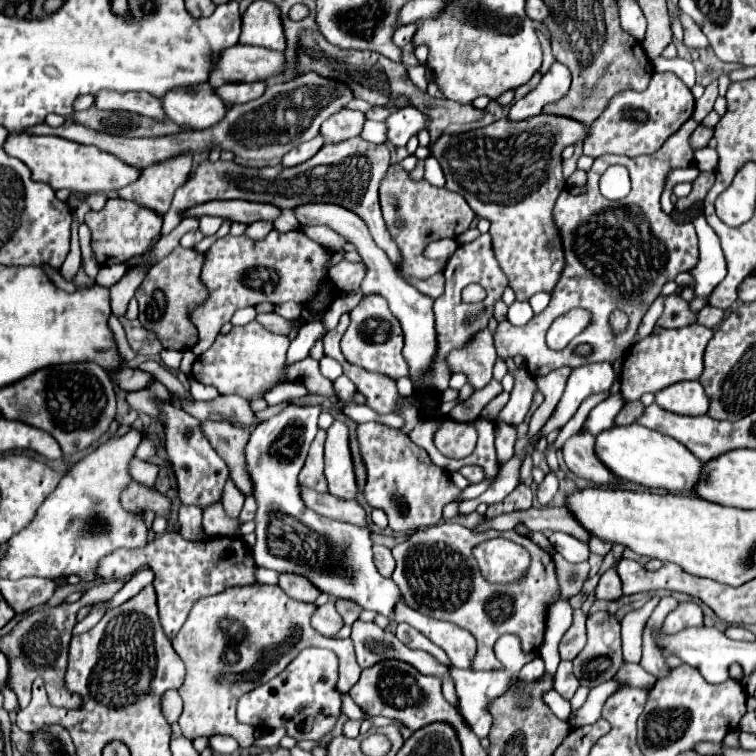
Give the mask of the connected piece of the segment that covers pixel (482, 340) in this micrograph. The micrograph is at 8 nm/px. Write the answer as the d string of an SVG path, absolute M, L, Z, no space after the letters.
M484 328L478 334L474 334L474 338L468 342L468 346L464 346L460 350L452 350L446 356L446 364L452 374L464 372L468 383L475 390L479 390L492 380L496 359L497 353L494 342L492 342L492 334L488 328Z

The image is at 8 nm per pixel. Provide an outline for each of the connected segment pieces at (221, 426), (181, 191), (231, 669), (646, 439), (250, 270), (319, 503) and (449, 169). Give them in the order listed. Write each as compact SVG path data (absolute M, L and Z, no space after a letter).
M202 422L202 430L208 436L214 450L218 450L220 458L226 462L230 470L230 478L238 486L244 496L252 496L252 480L248 474L248 466L244 462L244 446L248 444L248 430L242 426L232 426L230 422Z
M350 138L338 144L326 144L308 162L292 168L286 168L282 164L266 166L266 168L246 168L232 160L216 160L216 162L204 160L198 164L194 174L190 174L188 182L184 182L184 186L176 190L172 208L168 210L168 214L164 214L162 234L170 234L176 228L176 224L180 224L180 212L184 212L188 206L198 206L210 200L240 198L248 202L268 202L280 210L296 208L310 202L328 202L328 204L344 206L354 214L358 214L370 228L376 246L380 246L388 254L390 262L396 268L400 268L402 254L396 242L392 240L392 236L388 234L378 202L378 186L388 166L390 166L390 152L386 144L370 144L364 142L362 138Z
M256 584L256 586L232 586L226 588L224 592L216 596L206 596L194 602L188 620L184 622L182 630L174 638L174 650L180 656L180 660L186 664L186 680L180 686L180 696L184 700L184 712L178 720L182 734L190 740L198 736L214 736L214 734L224 734L232 736L240 748L250 748L256 740L256 726L248 726L236 720L236 702L242 694L254 690L256 686L262 686L264 682L272 680L278 676L290 662L292 658L308 648L328 648L334 650L338 656L338 682L336 688L346 694L350 688L358 682L362 668L356 662L354 656L354 646L352 640L332 640L322 636L310 626L310 616L314 614L316 606L292 600L280 590L280 586L268 586L268 584Z
M640 424L612 426L600 432L596 436L596 456L604 466L608 466L608 470L612 470L614 476L622 480L674 494L692 492L702 474L702 462L694 458L686 446L680 446L680 442Z
M272 230L262 240L232 234L218 238L206 252L202 270L202 280L208 290L208 298L192 310L194 324L198 330L198 342L192 348L192 352L196 356L206 352L214 344L220 326L230 322L232 314L238 308L256 306L260 302L277 305L288 300L303 305L313 304L316 308L326 306L325 303L318 302L318 294L326 294L328 290L332 290L332 282L326 274L328 260L330 252L314 240L310 240L306 234L302 234L302 230Z
M300 486L300 494L304 498L304 506L310 506L310 510L314 510L320 516L350 522L356 526L368 526L366 512L354 500L340 500L332 494L320 494L318 490L308 490L306 486Z
M538 114L522 122L508 122L508 118L502 118L490 126L474 128L460 134L444 132L436 142L432 142L432 146L428 146L432 156L444 170L446 188L462 194L476 216L488 218L492 222L492 248L518 300L528 300L536 292L550 292L562 274L564 250L560 244L560 234L552 222L554 202L564 188L560 152L576 140L582 140L586 130L588 126L572 118Z

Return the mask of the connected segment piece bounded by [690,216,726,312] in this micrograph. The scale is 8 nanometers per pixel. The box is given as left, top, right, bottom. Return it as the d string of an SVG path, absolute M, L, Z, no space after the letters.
M698 216L694 220L694 228L698 234L700 260L690 270L690 274L696 282L694 284L694 298L690 300L690 306L692 306L692 312L700 312L706 306L706 300L712 294L712 290L724 280L726 260L722 256L720 240L718 240L716 232L708 226L704 216Z

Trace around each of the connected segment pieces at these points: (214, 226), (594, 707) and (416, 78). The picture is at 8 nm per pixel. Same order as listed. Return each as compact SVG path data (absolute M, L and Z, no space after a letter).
M203 216L200 218L199 229L205 237L211 236L217 232L225 221L227 221L227 219L214 216Z
M608 680L608 682L604 682L604 684L596 686L596 688L592 688L590 694L588 694L588 698L586 698L586 702L582 704L582 708L576 710L570 716L570 720L568 720L570 730L586 726L586 724L594 724L596 720L600 720L600 712L602 712L604 702L608 700L608 696L612 692L620 690L620 686L624 686L624 684L618 682L618 680Z
M412 66L412 68L408 68L408 74L410 74L410 78L412 78L412 82L420 88L420 90L424 90L426 92L426 86L428 86L428 82L426 82L426 68L424 66Z

